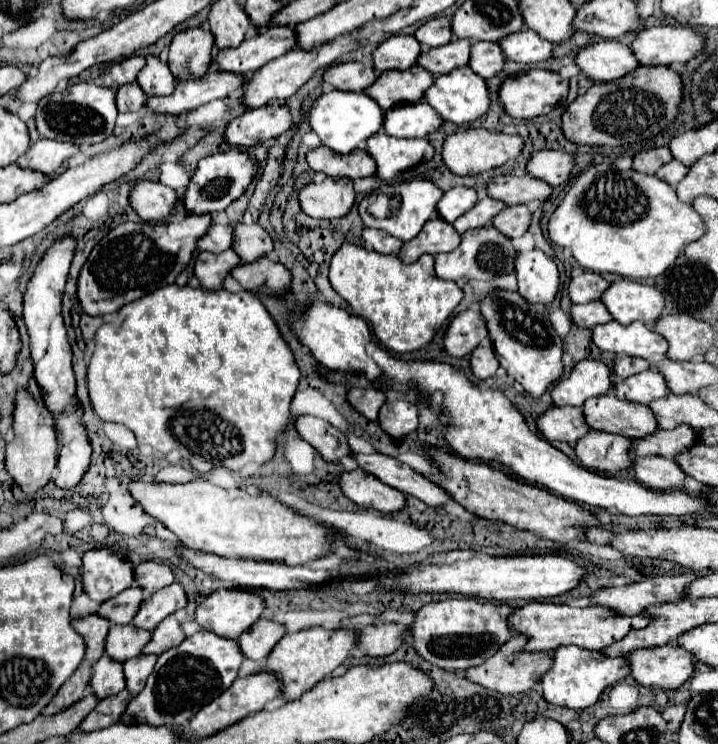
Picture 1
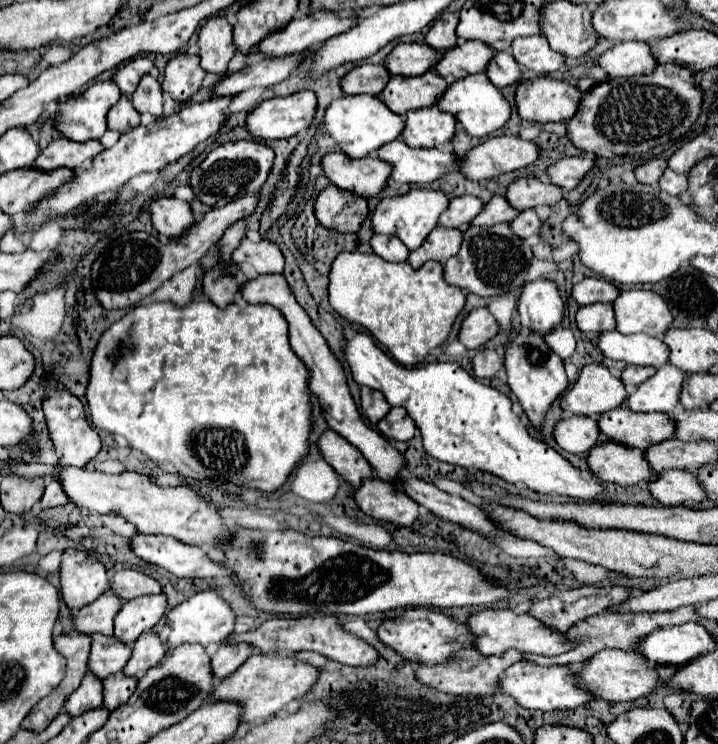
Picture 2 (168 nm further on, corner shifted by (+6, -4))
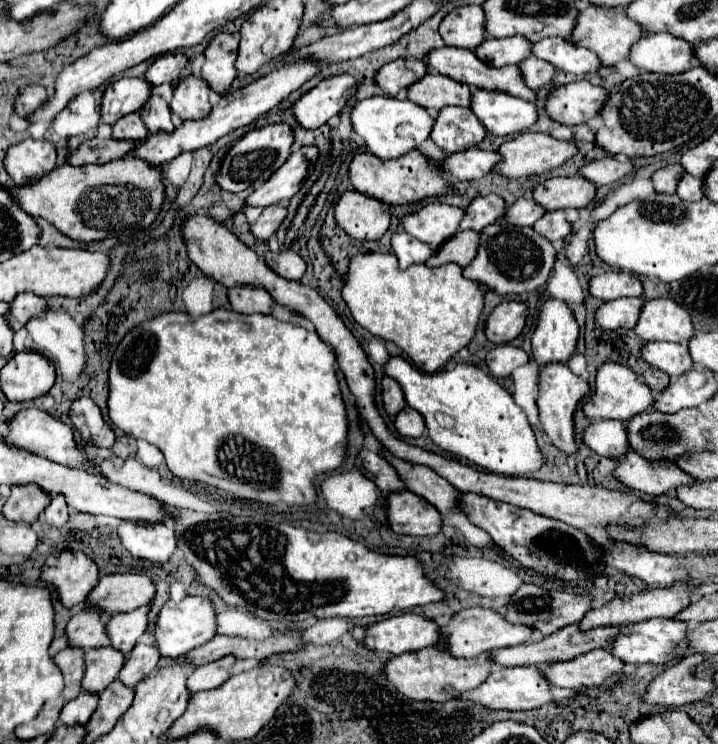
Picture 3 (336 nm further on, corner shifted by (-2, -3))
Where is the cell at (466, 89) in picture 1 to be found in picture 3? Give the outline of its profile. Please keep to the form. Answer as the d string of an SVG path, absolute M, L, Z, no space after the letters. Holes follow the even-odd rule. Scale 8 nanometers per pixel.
M472 89L470 109L480 117L490 133L500 137L524 133L538 121L538 109L534 103L504 95L502 91Z

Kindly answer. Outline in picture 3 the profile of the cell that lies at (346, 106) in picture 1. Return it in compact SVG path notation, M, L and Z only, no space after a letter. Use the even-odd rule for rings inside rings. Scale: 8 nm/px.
M376 95L354 105L352 125L354 125L354 131L364 137L366 145L376 157L398 159L400 155L406 155L408 151L418 149L420 143L430 137L430 131L434 127L434 117L430 117L430 113L424 107L408 99L400 101L396 97Z

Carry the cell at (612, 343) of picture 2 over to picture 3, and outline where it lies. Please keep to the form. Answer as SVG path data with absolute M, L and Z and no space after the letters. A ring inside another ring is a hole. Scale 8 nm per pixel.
M646 343L642 349L642 357L656 369L666 371L670 377L682 375L692 369L692 357L686 343Z

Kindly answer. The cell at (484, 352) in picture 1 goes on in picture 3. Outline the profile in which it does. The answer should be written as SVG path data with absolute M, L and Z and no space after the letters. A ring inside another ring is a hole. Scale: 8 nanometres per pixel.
M500 345L492 349L486 357L486 365L494 377L508 377L516 367L526 365L530 361L528 353L514 345Z

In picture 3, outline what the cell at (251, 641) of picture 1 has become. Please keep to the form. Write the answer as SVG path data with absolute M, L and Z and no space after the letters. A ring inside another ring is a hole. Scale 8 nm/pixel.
M226 657L226 659L218 659L216 663L208 663L204 667L196 667L194 673L188 677L186 687L188 691L194 695L198 691L208 691L214 687L220 687L226 679L228 679L228 669L230 665L234 665L234 657Z

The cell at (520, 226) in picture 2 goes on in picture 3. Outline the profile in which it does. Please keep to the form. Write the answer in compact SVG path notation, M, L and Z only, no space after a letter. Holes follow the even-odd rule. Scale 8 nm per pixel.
M550 211L546 213L536 225L534 229L546 237L548 241L564 241L570 233L572 233L572 223L566 219L564 211Z

